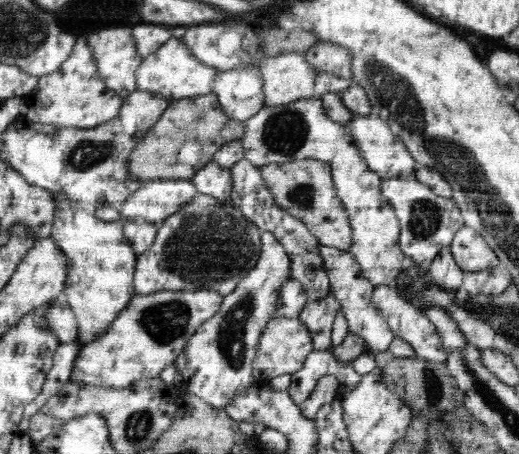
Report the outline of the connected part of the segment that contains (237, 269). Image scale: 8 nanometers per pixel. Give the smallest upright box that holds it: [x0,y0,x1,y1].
[133,194,262,298]

